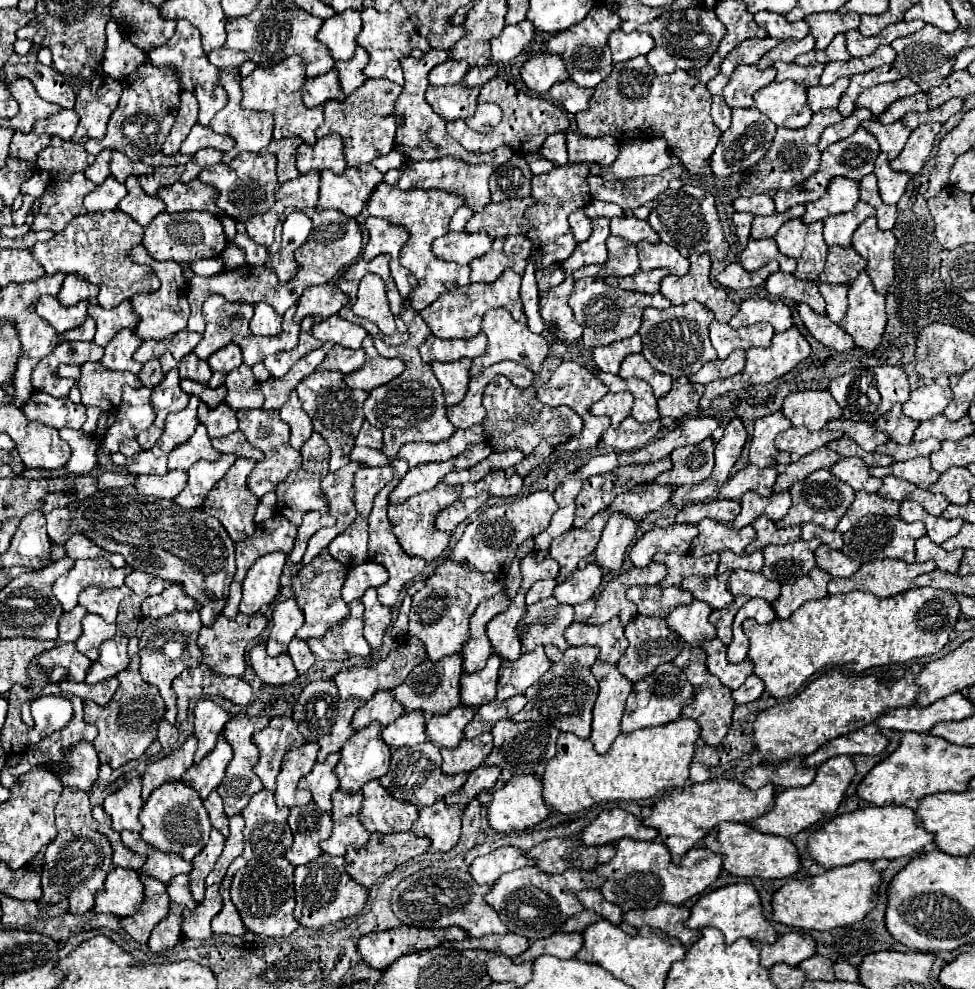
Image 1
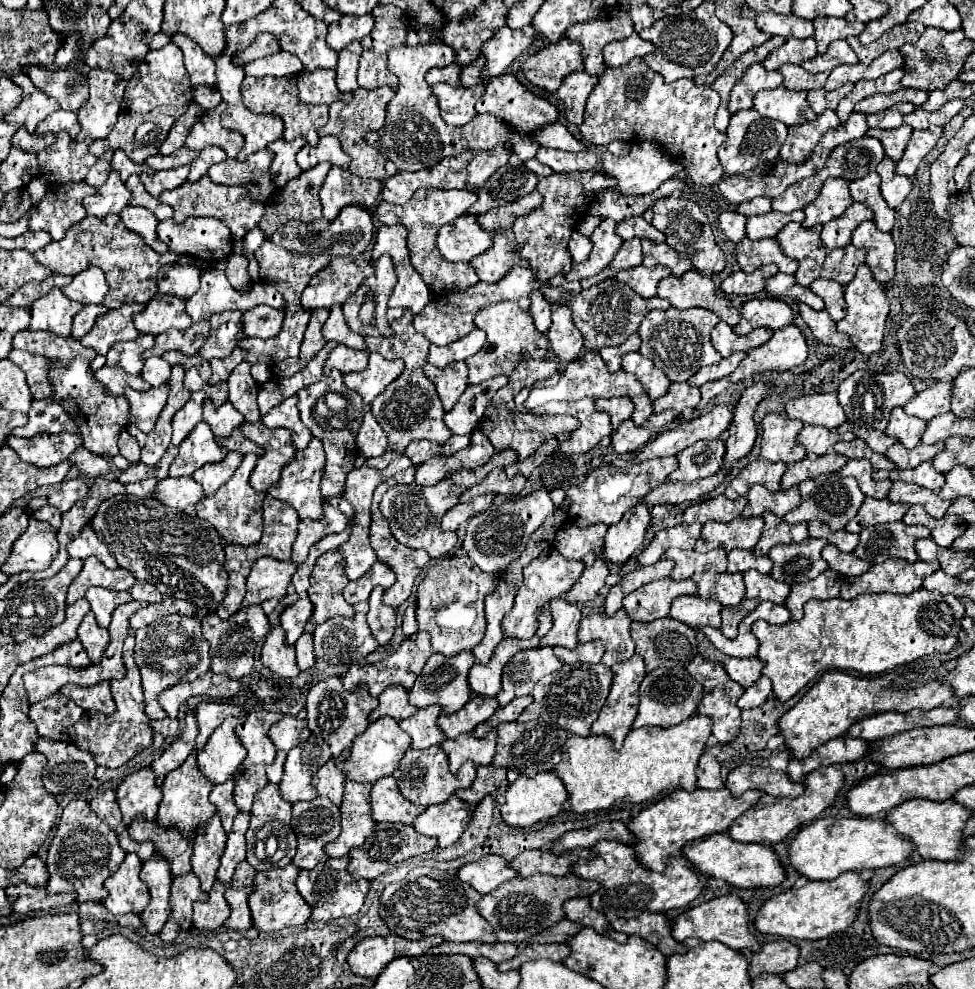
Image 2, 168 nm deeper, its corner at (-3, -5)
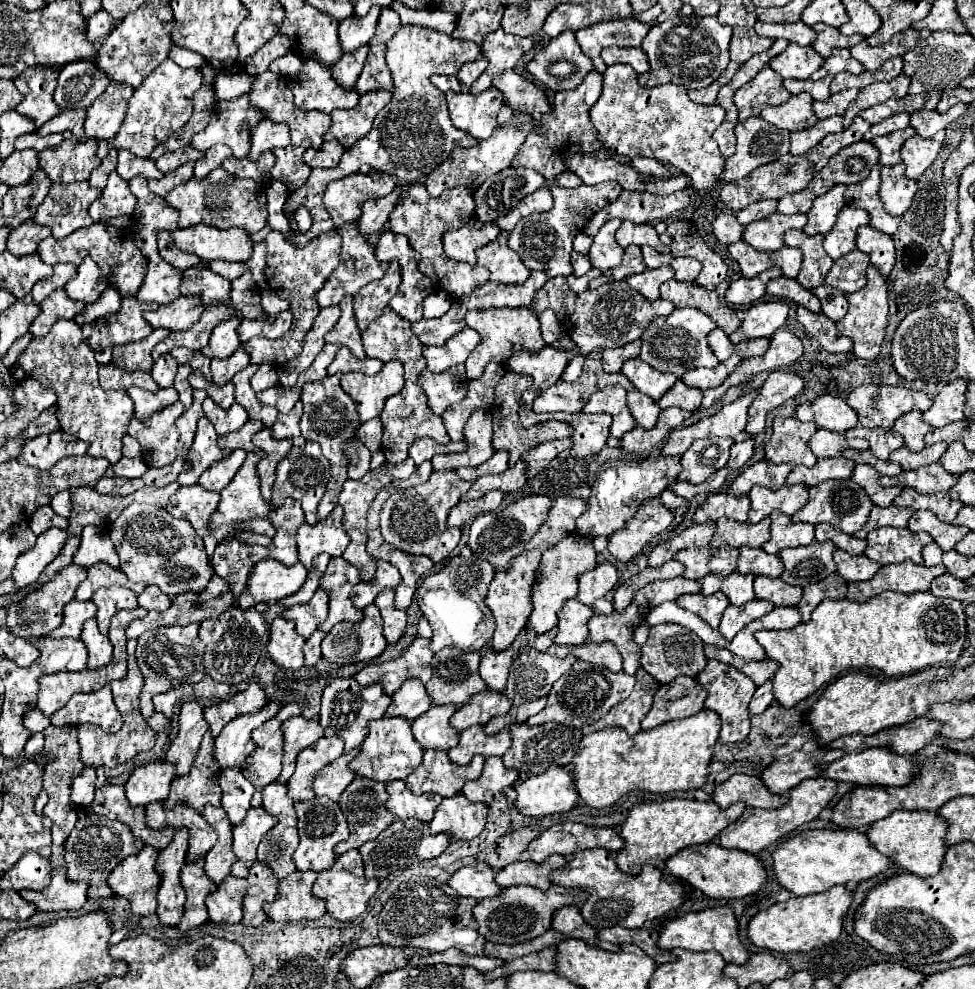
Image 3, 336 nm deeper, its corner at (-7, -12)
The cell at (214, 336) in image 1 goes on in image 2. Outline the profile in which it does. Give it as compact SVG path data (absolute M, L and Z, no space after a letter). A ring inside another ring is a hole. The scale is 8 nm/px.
M223 311L211 317L211 333L205 345L199 349L199 355L207 361L227 357L239 343L243 335L243 311Z

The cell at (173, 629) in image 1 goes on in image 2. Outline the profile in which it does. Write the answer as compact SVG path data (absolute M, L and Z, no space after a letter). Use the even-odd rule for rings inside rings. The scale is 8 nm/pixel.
M169 615L139 629L135 633L135 639L137 639L135 663L141 669L141 677L143 677L147 715L151 715L151 719L165 719L167 713L159 705L157 697L175 683L193 681L201 673L205 673L211 665L209 643L201 635L201 621L185 615Z

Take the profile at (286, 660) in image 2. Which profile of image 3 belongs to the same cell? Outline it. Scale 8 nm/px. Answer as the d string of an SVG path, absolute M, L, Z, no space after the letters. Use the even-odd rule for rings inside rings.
M275 618L269 628L269 654L277 666L299 670L303 668L303 648L305 640L295 632L295 622L285 618Z

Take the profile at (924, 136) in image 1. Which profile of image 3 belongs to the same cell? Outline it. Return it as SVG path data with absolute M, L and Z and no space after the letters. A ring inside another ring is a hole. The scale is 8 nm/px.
M937 132L933 138L921 138L915 134L909 138L901 148L903 164L907 166L907 178L919 178L937 158L941 144L943 144L945 132Z

